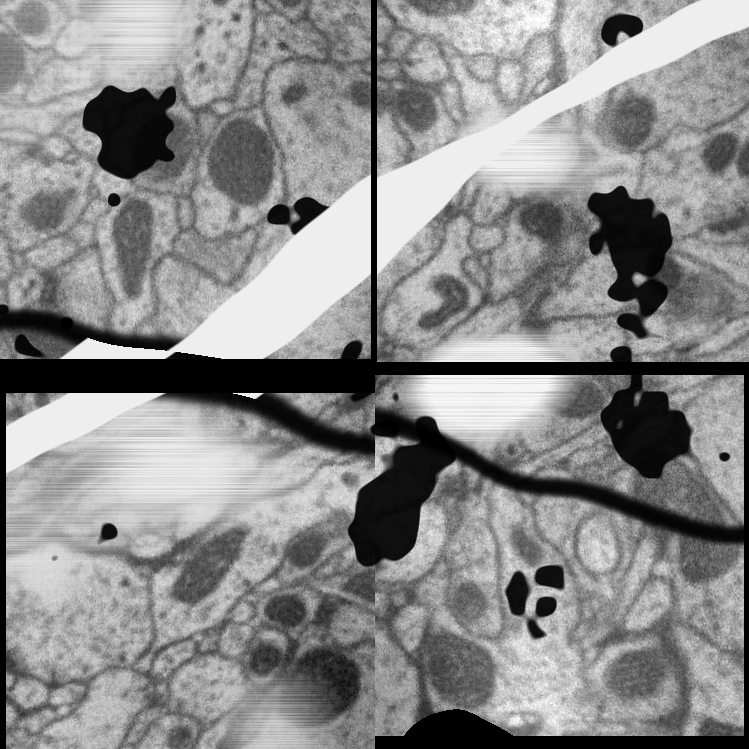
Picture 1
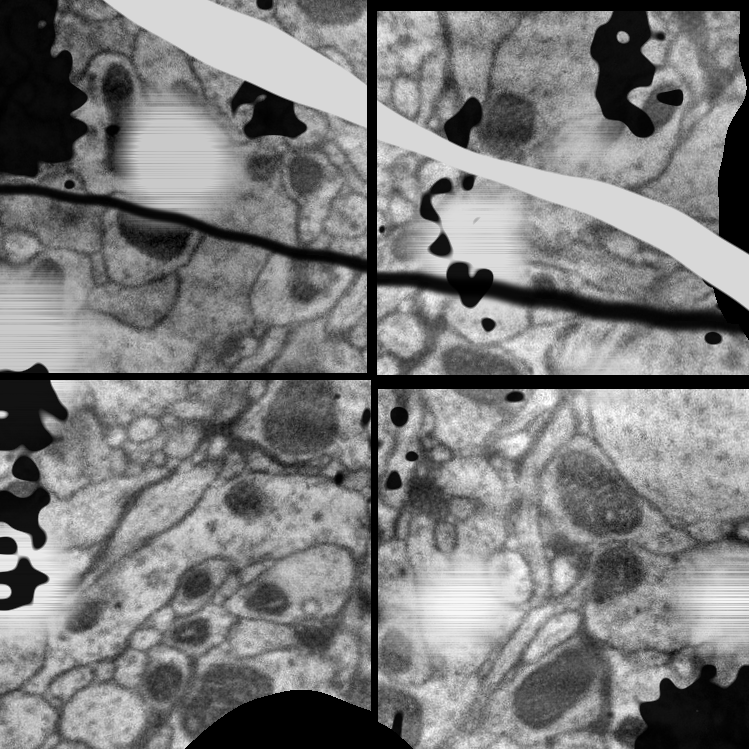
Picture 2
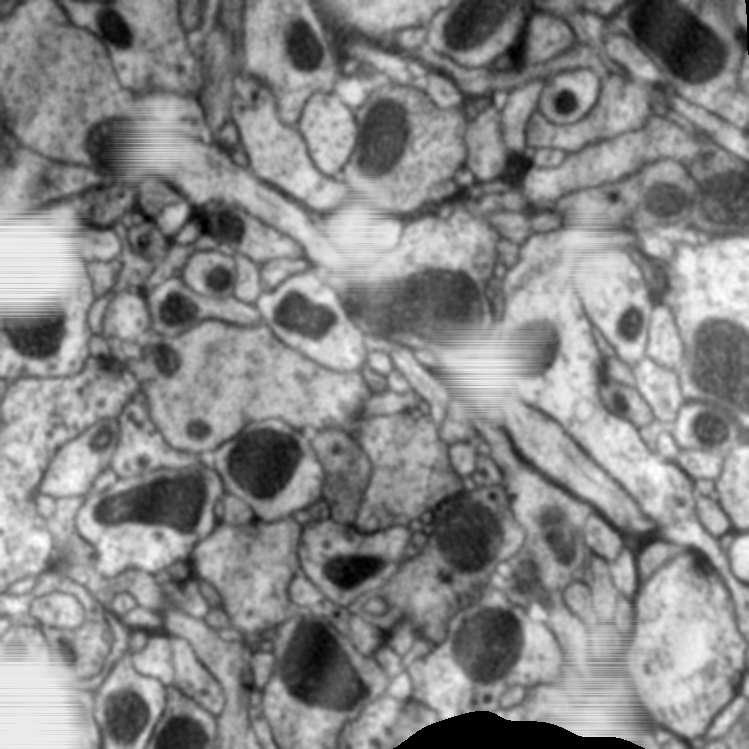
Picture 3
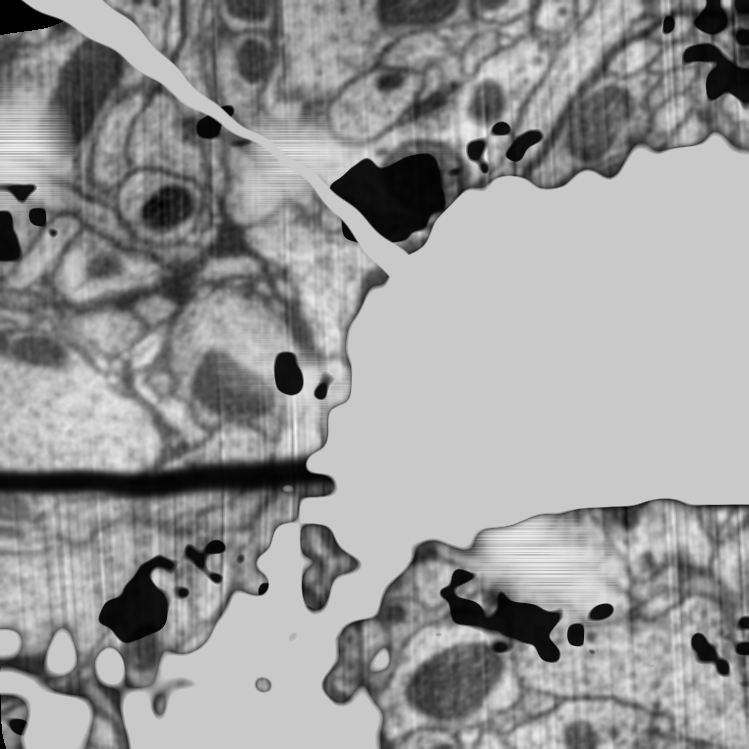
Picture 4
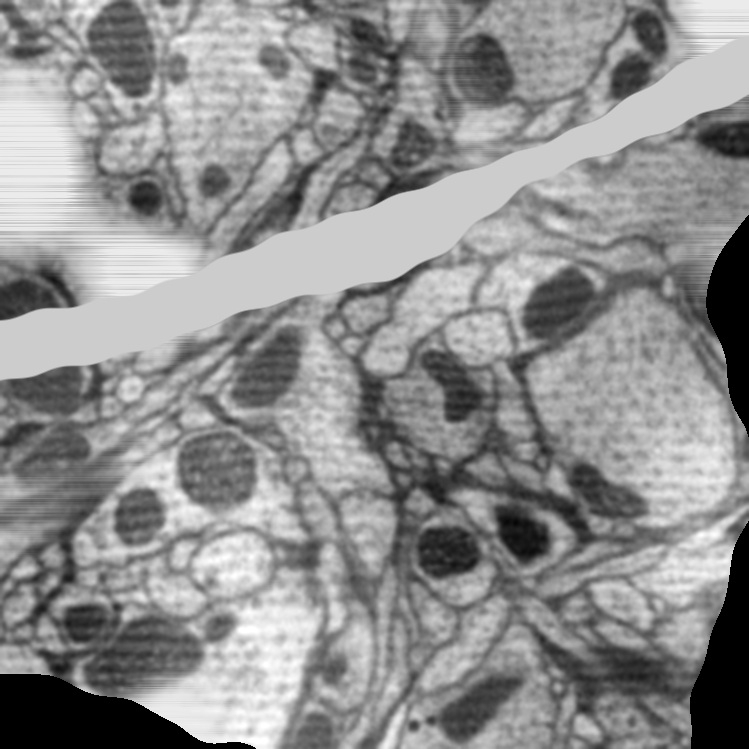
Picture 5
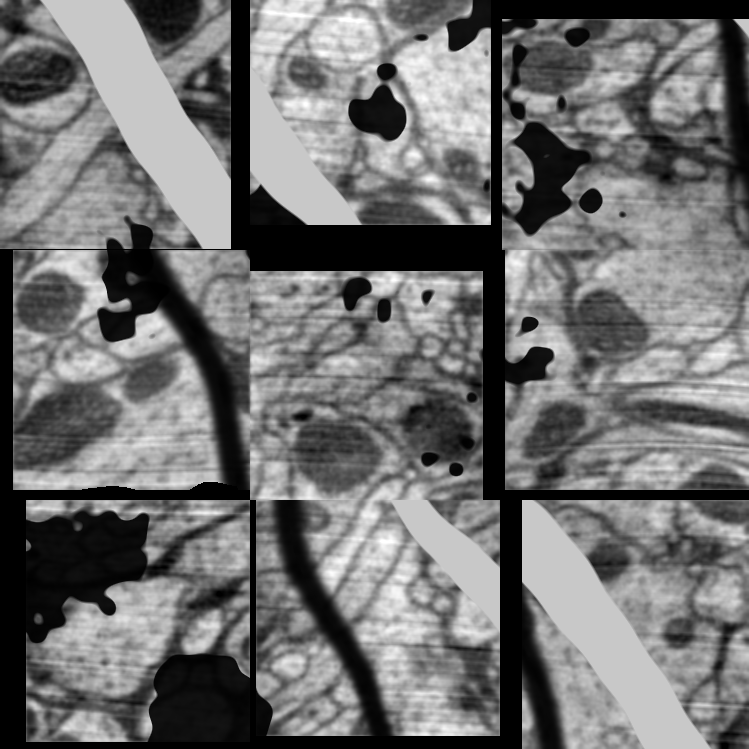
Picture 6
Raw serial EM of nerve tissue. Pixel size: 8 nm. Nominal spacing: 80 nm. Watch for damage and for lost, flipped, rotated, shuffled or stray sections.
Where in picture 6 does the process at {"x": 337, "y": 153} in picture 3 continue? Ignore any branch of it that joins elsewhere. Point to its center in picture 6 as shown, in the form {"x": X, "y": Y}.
{"x": 346, "y": 39}

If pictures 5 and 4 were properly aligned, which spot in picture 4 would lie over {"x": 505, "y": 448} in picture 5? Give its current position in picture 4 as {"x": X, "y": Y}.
{"x": 151, "y": 350}

